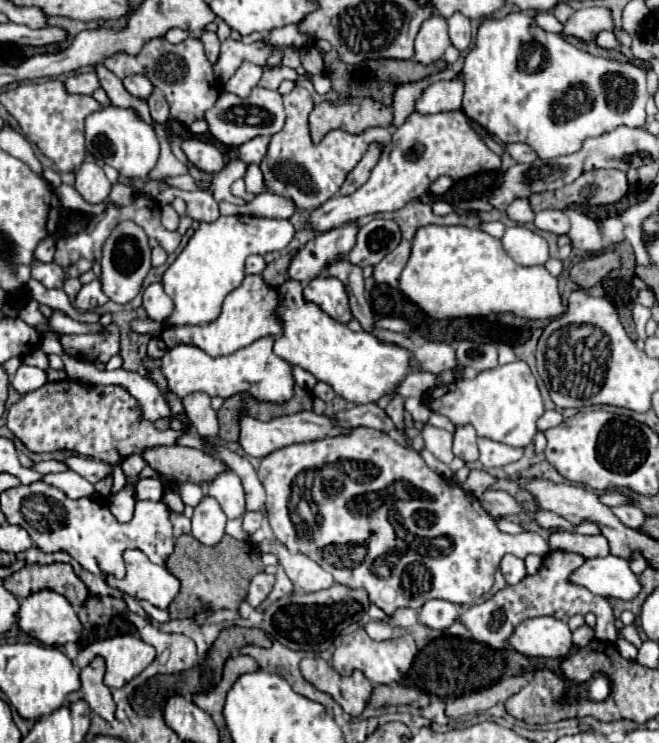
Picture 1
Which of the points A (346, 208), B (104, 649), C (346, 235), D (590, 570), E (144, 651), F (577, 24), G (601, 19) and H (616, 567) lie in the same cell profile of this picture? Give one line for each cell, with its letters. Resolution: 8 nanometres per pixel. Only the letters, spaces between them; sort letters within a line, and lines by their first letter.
A
B E
C
D H
F G

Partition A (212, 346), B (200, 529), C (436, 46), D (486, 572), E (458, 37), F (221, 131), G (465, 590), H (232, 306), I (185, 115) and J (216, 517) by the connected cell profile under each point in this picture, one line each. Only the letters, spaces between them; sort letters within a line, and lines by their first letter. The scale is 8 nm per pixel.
A H
B J
C
D G
E
F
I

